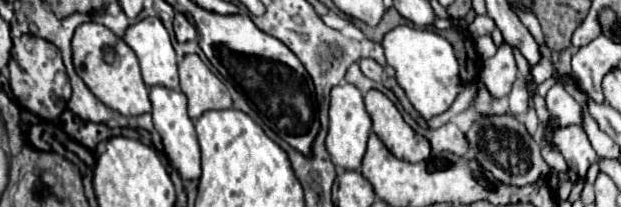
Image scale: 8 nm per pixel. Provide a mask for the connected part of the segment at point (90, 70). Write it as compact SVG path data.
M89 21L77 27L73 35L73 65L89 91L93 91L93 95L113 111L119 111L121 115L141 115L151 111L149 89L141 79L133 49L105 25Z

